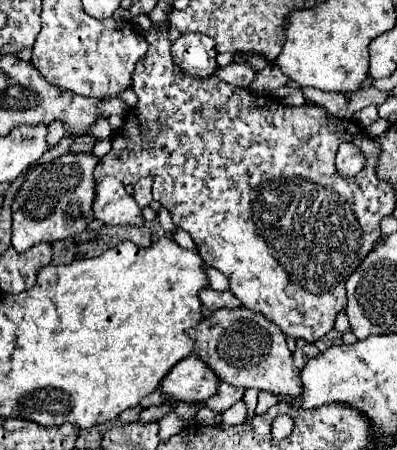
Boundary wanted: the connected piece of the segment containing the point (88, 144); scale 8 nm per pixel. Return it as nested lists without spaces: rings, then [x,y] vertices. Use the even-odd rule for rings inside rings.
[[[83,134],[83,136],[79,136],[79,138],[71,144],[69,152],[71,152],[71,154],[85,154],[85,152],[93,152],[93,146],[95,146],[95,144],[97,144],[97,138],[95,138],[95,136]]]

